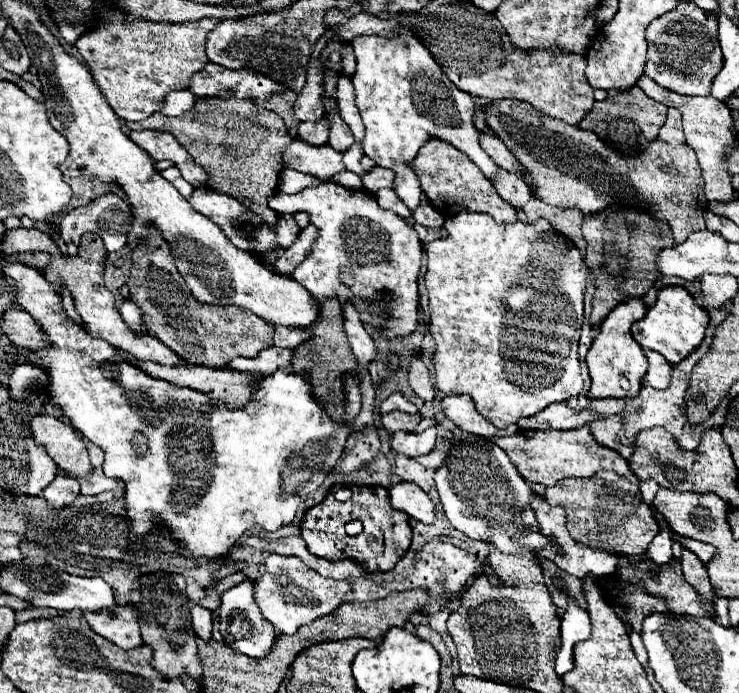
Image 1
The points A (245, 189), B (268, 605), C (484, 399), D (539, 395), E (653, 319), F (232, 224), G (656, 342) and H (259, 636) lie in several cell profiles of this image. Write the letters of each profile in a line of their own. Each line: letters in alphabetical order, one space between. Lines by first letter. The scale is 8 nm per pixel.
A
B
C D
E G
F
H

